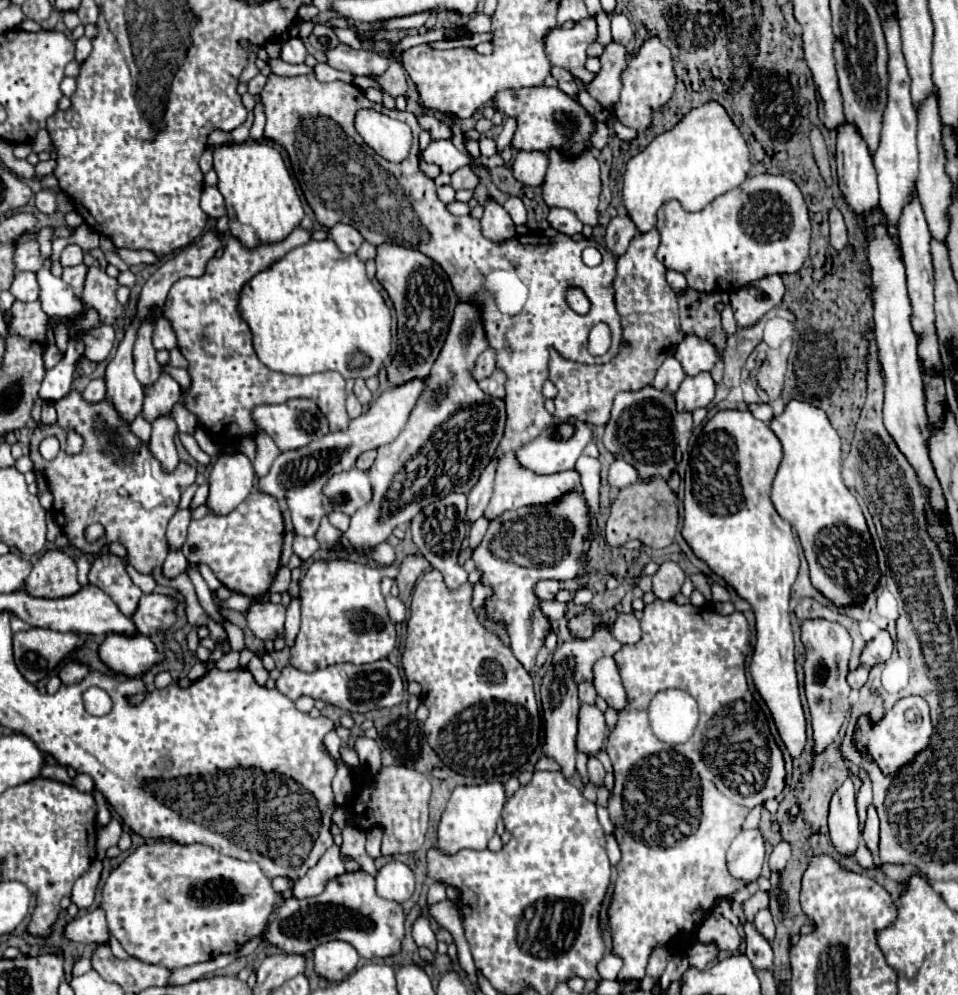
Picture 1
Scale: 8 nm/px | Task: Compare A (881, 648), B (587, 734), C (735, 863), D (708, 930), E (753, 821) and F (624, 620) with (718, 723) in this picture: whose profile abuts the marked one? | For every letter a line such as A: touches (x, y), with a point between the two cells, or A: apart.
A: apart
B: touches (605, 739)
C: touches (727, 865)
D: touches (701, 923)
E: touches (748, 813)
F: touches (640, 636)

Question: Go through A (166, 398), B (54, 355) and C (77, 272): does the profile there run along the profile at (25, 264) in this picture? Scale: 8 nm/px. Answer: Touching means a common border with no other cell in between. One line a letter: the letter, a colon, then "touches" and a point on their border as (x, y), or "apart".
A: apart
B: apart
C: apart

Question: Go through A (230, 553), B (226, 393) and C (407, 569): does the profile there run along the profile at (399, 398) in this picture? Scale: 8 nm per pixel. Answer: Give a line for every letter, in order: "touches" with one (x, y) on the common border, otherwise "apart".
A: touches (267, 493)
B: touches (269, 467)
C: apart

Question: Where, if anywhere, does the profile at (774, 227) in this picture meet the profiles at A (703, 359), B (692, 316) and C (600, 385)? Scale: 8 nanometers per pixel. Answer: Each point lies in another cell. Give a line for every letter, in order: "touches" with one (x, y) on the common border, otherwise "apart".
A: apart
B: touches (702, 291)
C: touches (657, 249)

